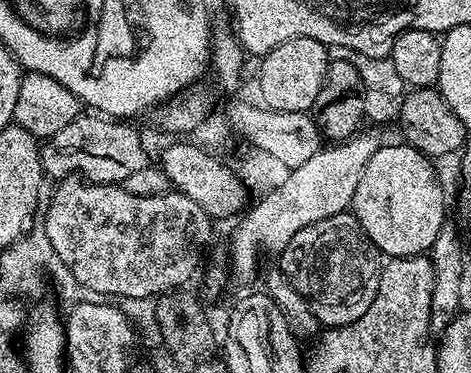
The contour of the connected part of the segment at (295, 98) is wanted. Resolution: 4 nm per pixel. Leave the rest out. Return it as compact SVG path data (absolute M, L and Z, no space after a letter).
M295 38L278 44L270 53L263 55L260 62L260 98L269 110L276 110L280 114L304 114L311 111L318 100L318 92L322 92L322 80L326 80L328 63L330 61L329 47L322 45L313 38Z

